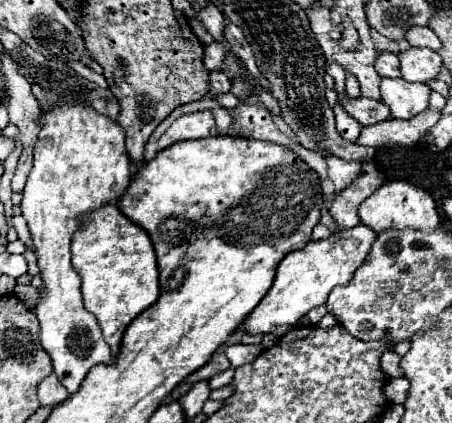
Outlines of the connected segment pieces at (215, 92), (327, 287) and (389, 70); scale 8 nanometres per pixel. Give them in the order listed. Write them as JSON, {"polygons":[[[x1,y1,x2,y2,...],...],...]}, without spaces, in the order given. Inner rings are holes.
{"polygons":[[[222,70,212,71,209,75,209,95,215,99,231,91,232,83]],[[357,225,351,231,333,233,329,239,309,241,303,249,285,255,279,261,271,289,259,301,259,307,255,307,251,315,247,315,245,323,241,323,241,329,251,335,263,335,263,333,273,333,275,337,287,335,303,315,307,315,313,307,323,305,327,301,333,287,347,285,351,281,357,267,367,259,375,235,377,233,373,233,369,227]],[[385,51,385,53,381,53,377,57,375,69,379,71,381,77,391,77,391,79,401,77,401,73,399,73,399,57,395,53,389,53,389,51]]]}

